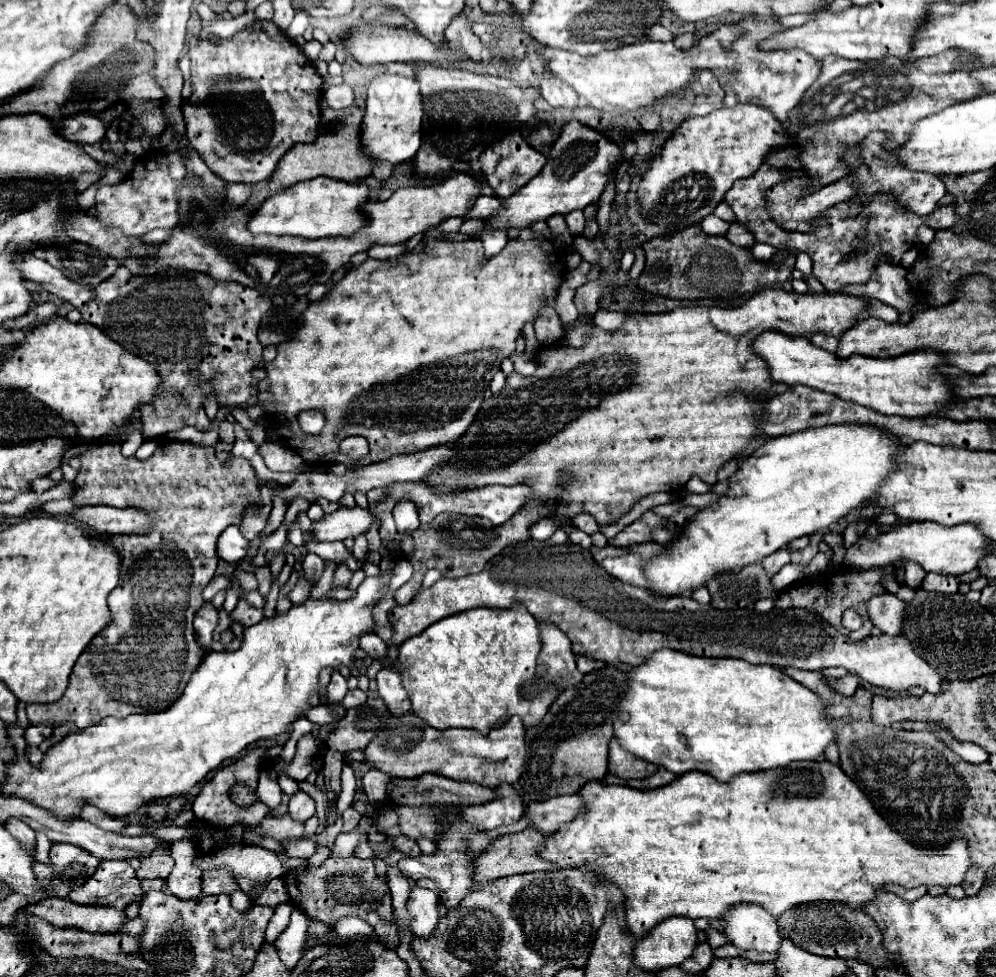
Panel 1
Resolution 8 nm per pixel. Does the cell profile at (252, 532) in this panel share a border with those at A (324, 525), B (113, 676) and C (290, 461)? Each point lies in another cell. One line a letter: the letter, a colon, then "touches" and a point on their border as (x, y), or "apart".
A: apart
B: touches (246, 509)
C: apart

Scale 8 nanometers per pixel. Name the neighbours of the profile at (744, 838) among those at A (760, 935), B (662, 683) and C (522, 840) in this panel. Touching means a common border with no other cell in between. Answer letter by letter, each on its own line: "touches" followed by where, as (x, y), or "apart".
A: touches (751, 903)
B: touches (744, 772)
C: touches (542, 856)

